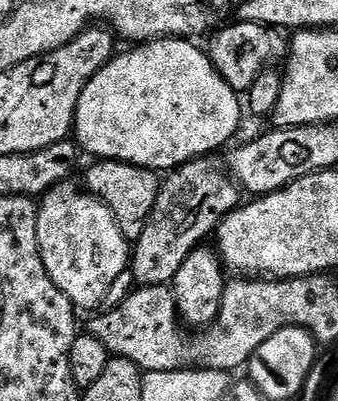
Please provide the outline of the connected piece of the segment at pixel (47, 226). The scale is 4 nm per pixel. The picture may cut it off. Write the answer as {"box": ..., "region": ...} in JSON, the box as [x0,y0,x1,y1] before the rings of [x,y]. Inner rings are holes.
{"box":[36,183,130,311],"region":[[[61,183],[49,189],[39,198],[36,210],[36,234],[38,235],[38,251],[42,255],[42,263],[46,267],[46,275],[72,301],[77,310],[92,309],[96,311],[108,297],[108,292],[116,285],[120,276],[130,269],[130,243],[118,231],[118,223],[114,215],[91,193],[85,191],[79,184]]]}

